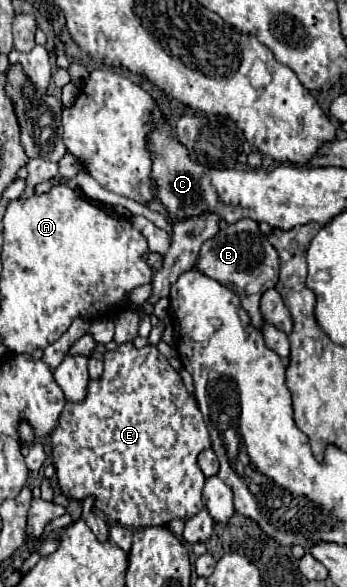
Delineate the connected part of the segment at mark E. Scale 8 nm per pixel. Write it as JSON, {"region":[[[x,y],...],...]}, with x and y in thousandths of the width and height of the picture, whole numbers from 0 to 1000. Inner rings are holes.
{"region":[[[360,584],[331,598],[308,598],[291,646],[256,649],[239,687],[187,690],[170,721],[147,738],[147,755],[164,819],[182,843],[199,850],[268,843],[274,864],[285,864],[326,891],[412,901],[481,894],[504,881],[550,884],[591,867],[579,850],[591,809],[568,792],[568,775],[608,761],[602,734],[568,687],[533,663],[522,639],[441,588],[389,595],[383,584]]]}

